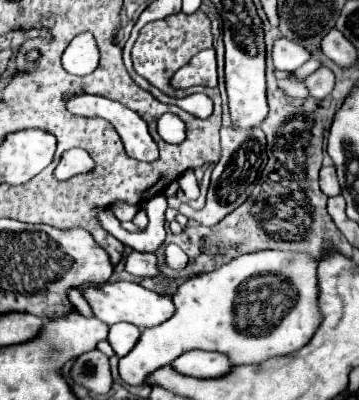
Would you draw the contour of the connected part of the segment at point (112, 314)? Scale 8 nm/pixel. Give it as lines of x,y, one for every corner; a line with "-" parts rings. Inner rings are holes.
106,282
100,286
88,286
82,288
82,294
86,302
90,304
94,316
106,324
116,324
116,322
130,322
138,328
152,328
162,324
174,314
174,304
170,296
160,296
154,290
146,290
144,286
136,282

